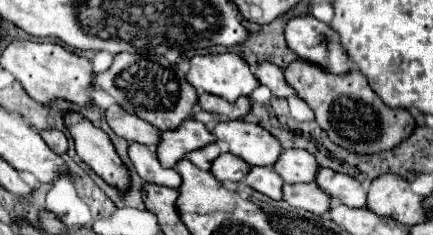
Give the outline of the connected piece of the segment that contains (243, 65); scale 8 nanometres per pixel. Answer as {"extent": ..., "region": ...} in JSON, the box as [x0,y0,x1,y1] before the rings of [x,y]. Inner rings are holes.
{"extent":[185,52,259,102],"region":[[[231,52],[193,56],[185,78],[199,92],[209,92],[229,102],[251,94],[259,86],[249,64]]]}

